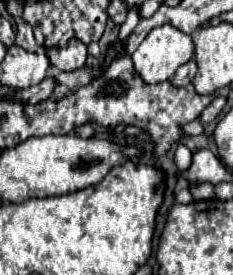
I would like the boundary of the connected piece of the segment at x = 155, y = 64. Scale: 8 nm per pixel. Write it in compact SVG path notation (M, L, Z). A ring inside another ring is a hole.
M165 24L153 28L131 58L147 84L159 84L173 78L175 70L193 58L193 48L189 34Z

